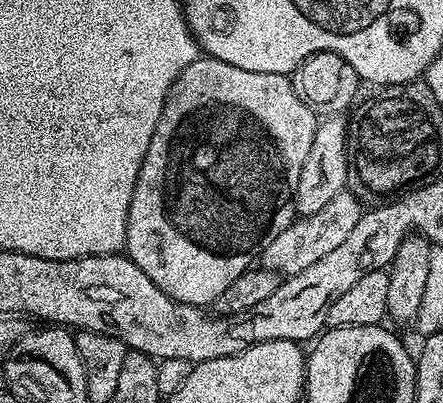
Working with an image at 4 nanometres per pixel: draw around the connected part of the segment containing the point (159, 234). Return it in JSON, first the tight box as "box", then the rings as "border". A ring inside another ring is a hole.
{"box":[124,55,318,307],"border":[[[208,55],[198,56],[196,61],[189,64],[177,76],[175,83],[169,89],[169,94],[165,97],[165,106],[159,115],[159,123],[155,127],[155,135],[151,135],[151,143],[147,147],[147,155],[143,159],[141,170],[131,195],[129,214],[127,215],[127,235],[125,236],[124,252],[137,264],[139,271],[143,271],[143,275],[147,275],[151,279],[151,283],[155,283],[155,287],[159,287],[159,291],[163,291],[171,299],[175,299],[179,303],[187,303],[188,305],[196,305],[198,307],[212,306],[216,297],[223,295],[223,291],[227,291],[227,287],[231,287],[231,283],[235,283],[235,279],[239,279],[239,275],[243,275],[245,270],[254,264],[255,259],[260,258],[261,253],[267,247],[267,243],[271,243],[271,239],[275,239],[275,235],[279,235],[288,225],[293,224],[295,220],[293,200],[295,199],[295,191],[299,187],[299,174],[303,171],[303,163],[307,163],[307,151],[311,151],[311,139],[315,139],[315,131],[318,124],[318,114],[313,113],[311,107],[307,107],[307,103],[303,103],[303,99],[299,99],[299,95],[295,95],[293,82],[286,74],[268,73],[267,71],[243,71],[243,67],[231,67],[231,63],[223,63],[214,57]]]}

